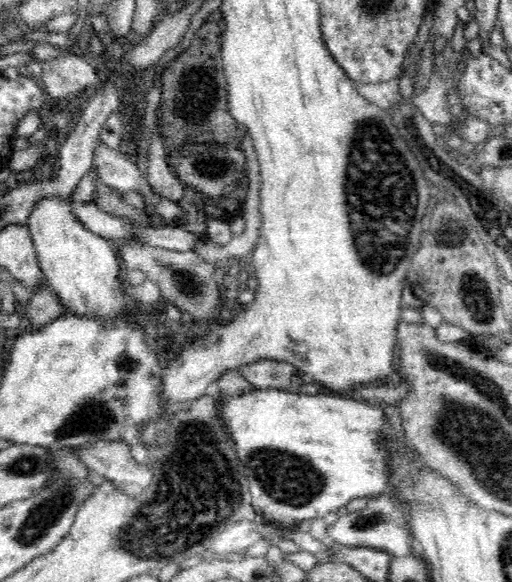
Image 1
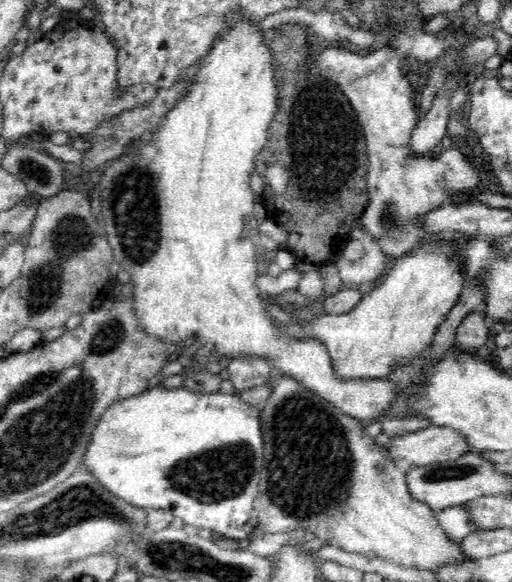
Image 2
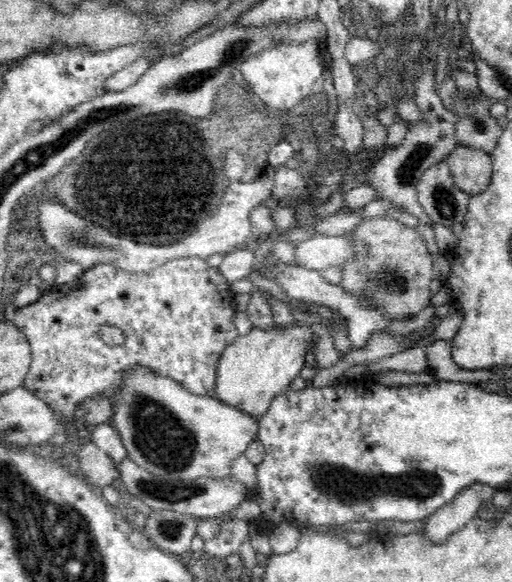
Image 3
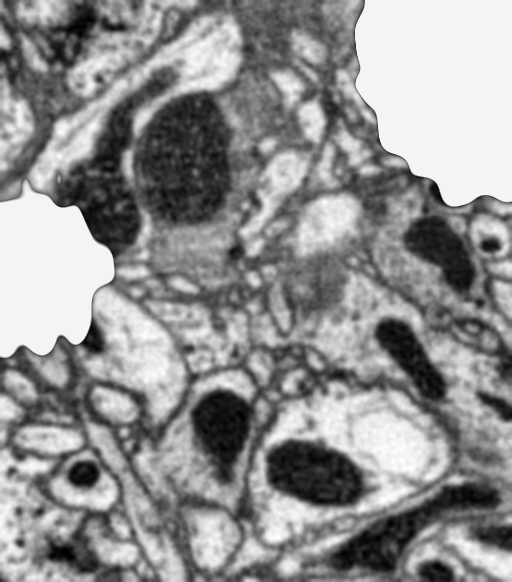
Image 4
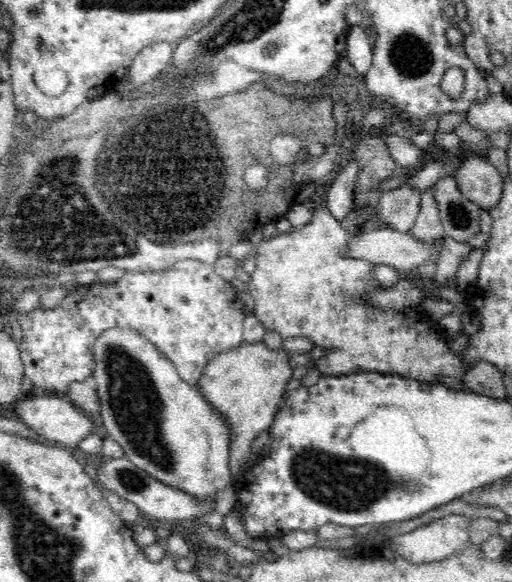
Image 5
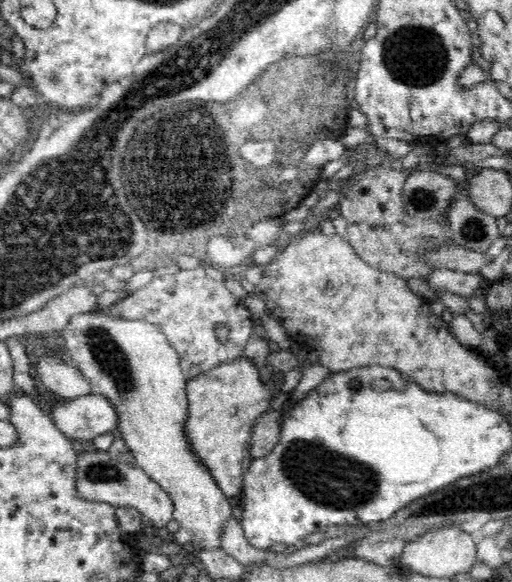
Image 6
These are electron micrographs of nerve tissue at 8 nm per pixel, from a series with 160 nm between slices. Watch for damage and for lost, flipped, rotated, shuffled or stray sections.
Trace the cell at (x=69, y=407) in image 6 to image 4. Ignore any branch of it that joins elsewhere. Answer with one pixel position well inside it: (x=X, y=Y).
(x=110, y=404)

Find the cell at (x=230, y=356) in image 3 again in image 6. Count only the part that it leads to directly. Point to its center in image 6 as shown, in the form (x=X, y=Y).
(x=225, y=402)

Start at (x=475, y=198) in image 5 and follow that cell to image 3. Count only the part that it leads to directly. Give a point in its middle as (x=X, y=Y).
(x=471, y=168)

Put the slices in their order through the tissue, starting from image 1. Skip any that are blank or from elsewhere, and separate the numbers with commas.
1, 2, 4, 6, 5, 3

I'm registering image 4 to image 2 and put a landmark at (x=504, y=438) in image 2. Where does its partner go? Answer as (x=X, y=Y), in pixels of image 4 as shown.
(x=7, y=438)

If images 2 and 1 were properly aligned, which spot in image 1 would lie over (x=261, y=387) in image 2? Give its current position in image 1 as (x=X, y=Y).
(x=250, y=387)

